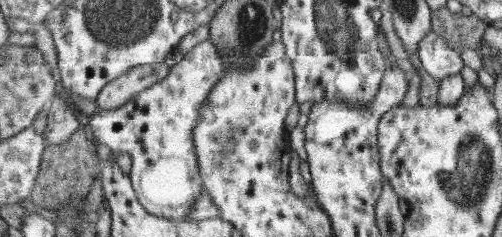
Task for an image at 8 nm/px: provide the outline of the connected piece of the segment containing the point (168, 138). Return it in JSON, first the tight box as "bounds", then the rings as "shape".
{"bounds":[89,39,224,221],"shape":[[[208,39],[195,46],[178,64],[171,67],[170,74],[165,80],[141,92],[137,98],[119,109],[98,111],[91,115],[89,124],[93,129],[93,135],[106,144],[115,155],[129,153],[133,157],[132,171],[129,176],[147,212],[172,221],[193,220],[190,219],[190,211],[205,192],[199,161],[197,161],[194,130],[202,118],[202,107],[209,98],[209,91],[213,92],[213,88],[223,80],[224,72],[224,62],[217,45]]]}

